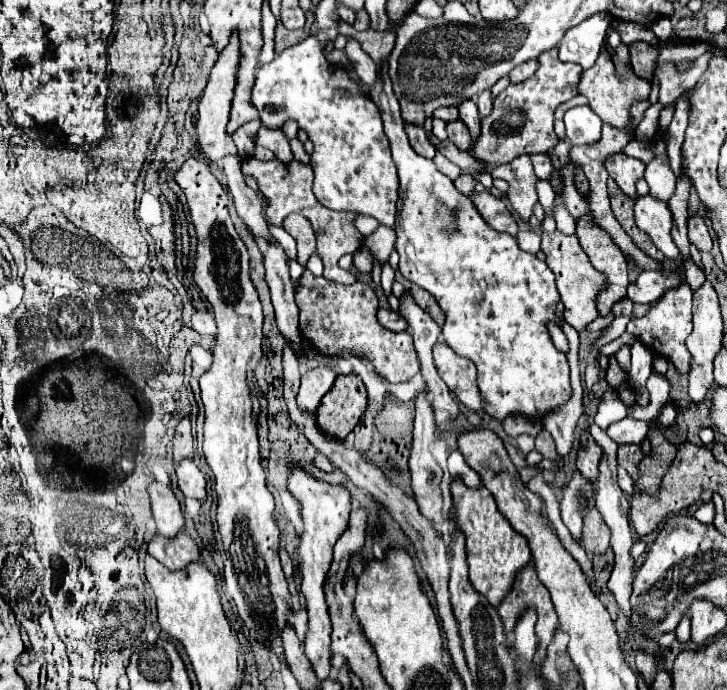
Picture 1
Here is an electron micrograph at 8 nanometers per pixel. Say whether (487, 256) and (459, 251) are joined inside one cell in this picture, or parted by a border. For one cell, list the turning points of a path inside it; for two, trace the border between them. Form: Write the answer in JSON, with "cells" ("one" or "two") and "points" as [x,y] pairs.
{"cells":"one","points":[[473,251]]}

